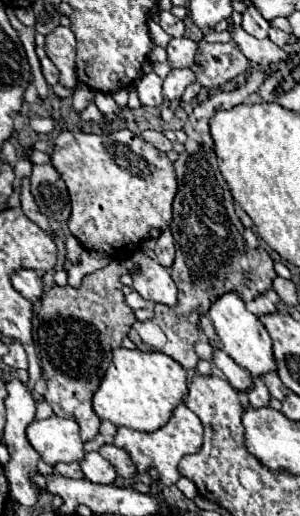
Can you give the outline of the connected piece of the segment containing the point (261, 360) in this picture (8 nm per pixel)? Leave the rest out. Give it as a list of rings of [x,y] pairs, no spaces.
[[[226,292],[222,294],[208,310],[210,320],[214,322],[216,334],[220,338],[220,348],[242,368],[250,370],[252,376],[264,376],[266,372],[276,370],[274,356],[272,356],[272,340],[260,322],[260,318],[246,310],[244,300],[238,296],[238,292]]]

